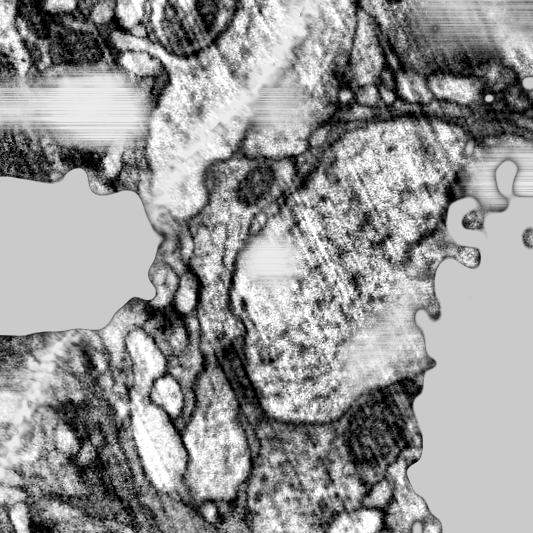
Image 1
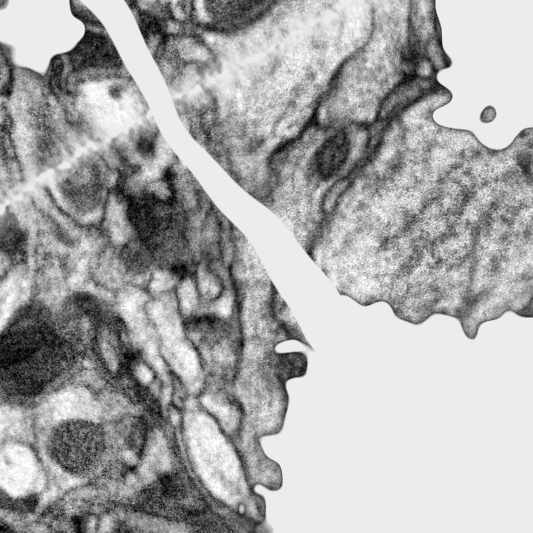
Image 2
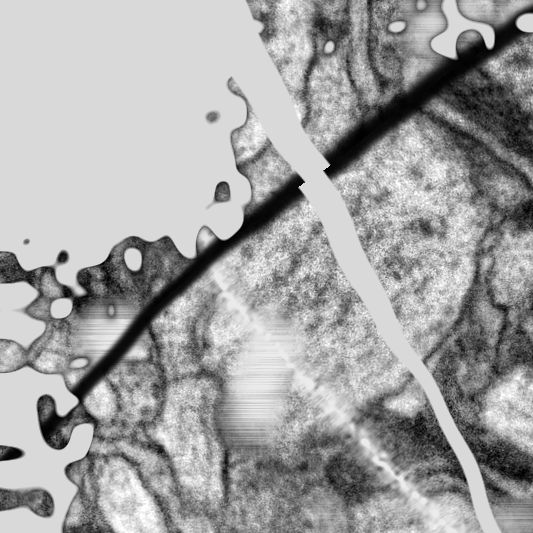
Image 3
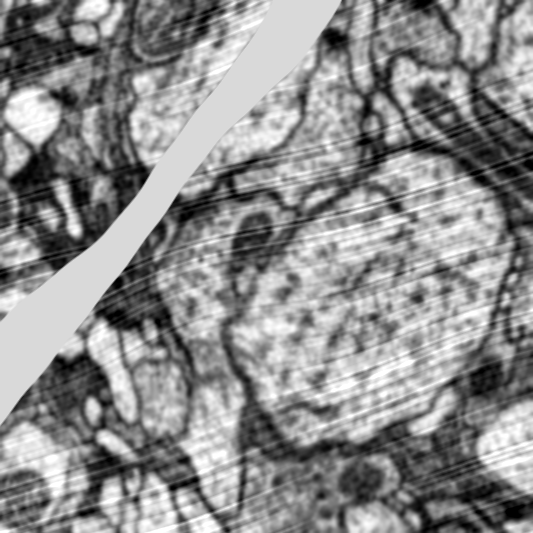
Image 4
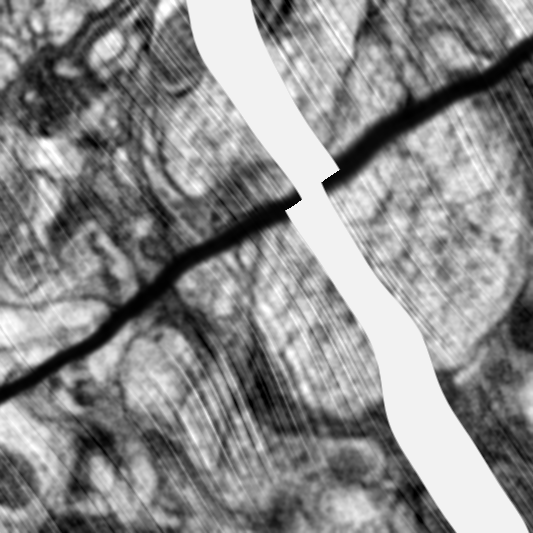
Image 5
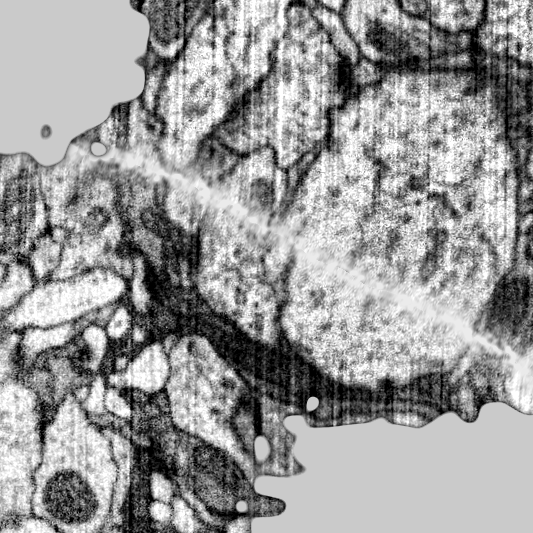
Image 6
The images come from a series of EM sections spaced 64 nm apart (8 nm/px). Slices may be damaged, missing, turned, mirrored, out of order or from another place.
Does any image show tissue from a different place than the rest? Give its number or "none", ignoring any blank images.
none

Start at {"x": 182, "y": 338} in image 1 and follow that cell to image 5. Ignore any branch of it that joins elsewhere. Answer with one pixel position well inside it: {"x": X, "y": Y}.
{"x": 160, "y": 371}

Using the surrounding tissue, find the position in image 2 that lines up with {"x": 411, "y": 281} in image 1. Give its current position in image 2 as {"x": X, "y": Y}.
{"x": 490, "y": 244}

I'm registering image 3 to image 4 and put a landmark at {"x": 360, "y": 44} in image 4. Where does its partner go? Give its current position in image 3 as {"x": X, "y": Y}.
{"x": 356, "y": 38}

